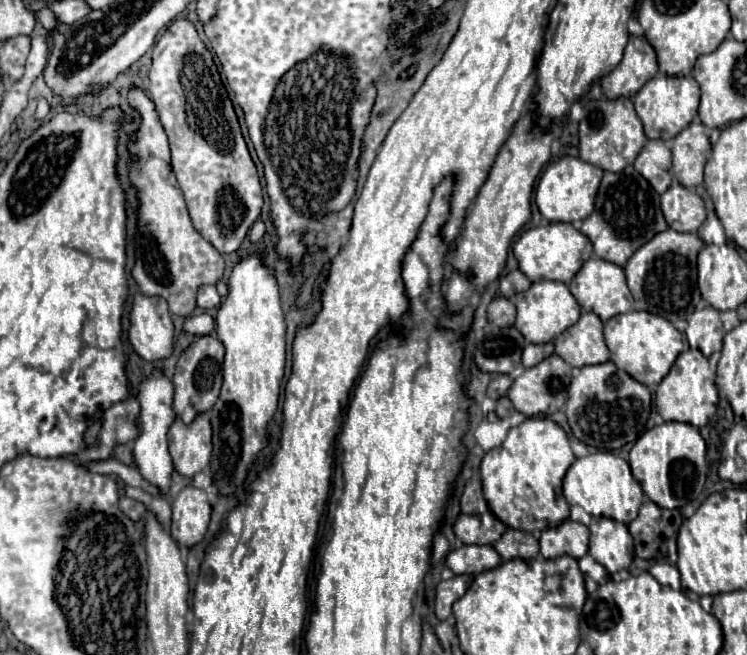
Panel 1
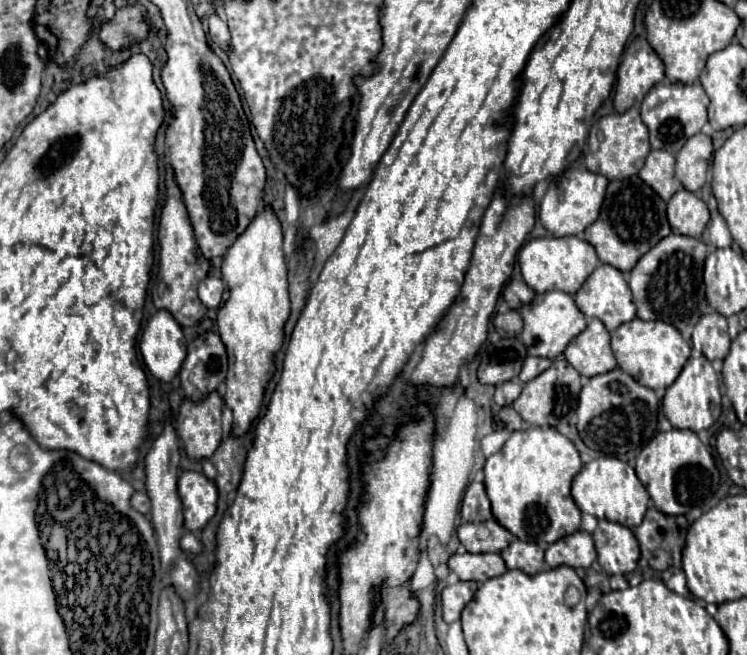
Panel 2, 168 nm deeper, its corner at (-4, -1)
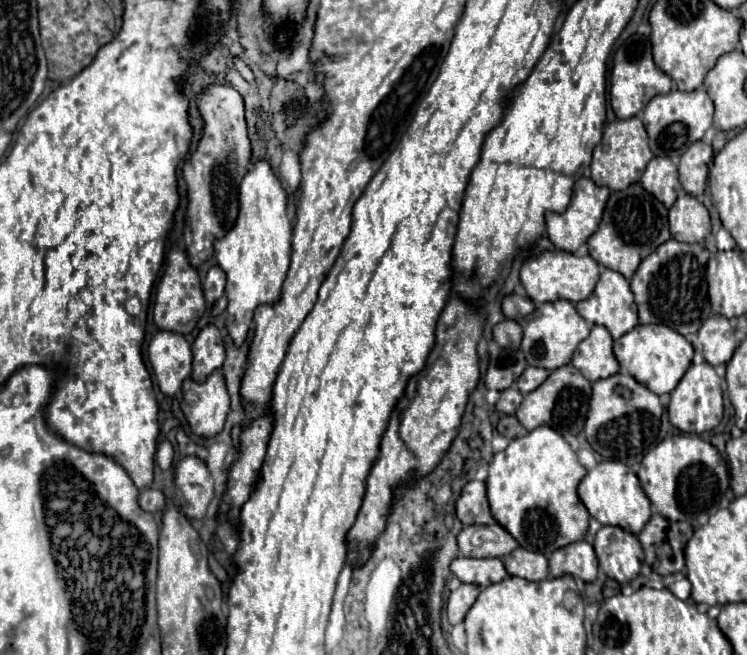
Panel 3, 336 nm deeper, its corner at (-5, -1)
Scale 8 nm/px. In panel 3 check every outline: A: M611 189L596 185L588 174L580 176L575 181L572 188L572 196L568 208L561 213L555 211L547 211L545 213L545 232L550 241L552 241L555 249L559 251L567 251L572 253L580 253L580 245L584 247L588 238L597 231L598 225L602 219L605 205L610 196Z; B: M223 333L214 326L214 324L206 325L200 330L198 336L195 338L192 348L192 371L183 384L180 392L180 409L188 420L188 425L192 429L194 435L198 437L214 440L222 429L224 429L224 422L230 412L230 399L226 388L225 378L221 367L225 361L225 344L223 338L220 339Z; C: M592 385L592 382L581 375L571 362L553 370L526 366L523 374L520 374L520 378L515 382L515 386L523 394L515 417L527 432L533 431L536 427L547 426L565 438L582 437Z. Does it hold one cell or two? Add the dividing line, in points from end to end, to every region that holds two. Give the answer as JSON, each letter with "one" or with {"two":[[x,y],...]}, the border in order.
{"A":"one","B":{"two":[[220,370],[214,370],[202,382],[189,378]]},"C":{"two":[[550,370],[547,377],[540,384],[523,394]]}}

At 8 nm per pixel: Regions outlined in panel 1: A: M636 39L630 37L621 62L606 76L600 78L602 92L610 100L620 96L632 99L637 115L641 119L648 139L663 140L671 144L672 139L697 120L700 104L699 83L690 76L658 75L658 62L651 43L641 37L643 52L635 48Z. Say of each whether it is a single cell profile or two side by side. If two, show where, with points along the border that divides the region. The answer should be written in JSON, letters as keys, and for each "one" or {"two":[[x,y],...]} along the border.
{"A":{"two":[[657,75],[651,77],[634,94],[632,99]]}}

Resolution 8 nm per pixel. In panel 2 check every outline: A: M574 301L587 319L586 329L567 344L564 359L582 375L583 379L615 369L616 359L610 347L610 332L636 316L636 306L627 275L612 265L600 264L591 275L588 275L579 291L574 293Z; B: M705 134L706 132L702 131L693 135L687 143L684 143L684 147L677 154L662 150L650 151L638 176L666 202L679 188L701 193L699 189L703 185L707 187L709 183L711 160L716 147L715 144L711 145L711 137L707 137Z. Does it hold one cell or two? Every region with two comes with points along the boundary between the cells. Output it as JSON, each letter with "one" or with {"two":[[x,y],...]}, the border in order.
{"A":{"two":[[587,319],[589,317],[596,317],[609,332]]},"B":{"two":[[676,154],[674,173],[682,187]]}}

